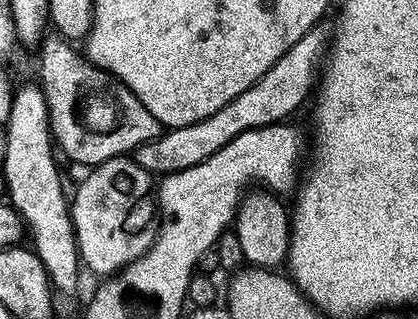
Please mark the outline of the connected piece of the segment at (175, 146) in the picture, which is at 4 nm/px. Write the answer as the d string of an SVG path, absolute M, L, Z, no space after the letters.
M322 26L310 28L308 34L300 38L300 42L296 42L287 52L280 54L280 58L276 58L276 62L272 62L272 66L268 66L268 70L264 70L264 74L260 74L260 78L256 78L256 82L252 82L252 86L244 90L244 94L236 94L236 98L232 98L228 106L220 106L216 114L200 122L192 122L192 126L163 131L154 140L140 144L133 151L132 159L151 174L179 172L204 162L204 158L212 158L216 150L228 146L232 138L248 130L267 128L289 121L290 115L305 102L309 90L311 93L327 47L327 29L325 32Z

